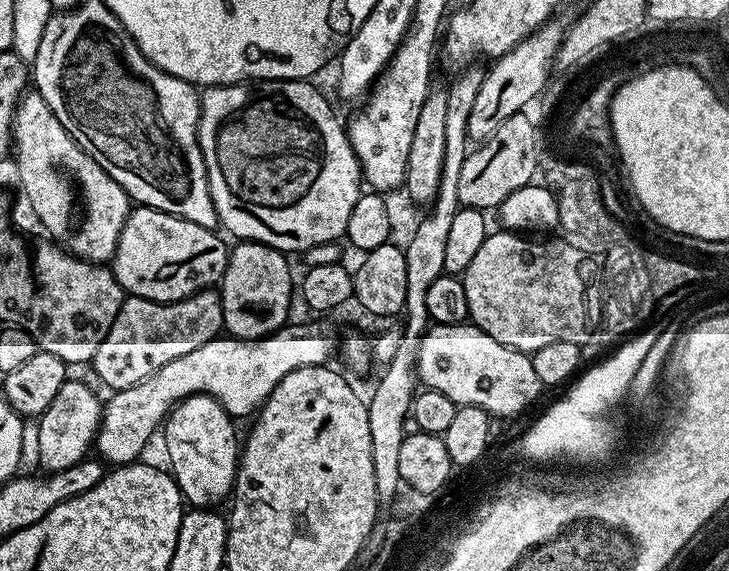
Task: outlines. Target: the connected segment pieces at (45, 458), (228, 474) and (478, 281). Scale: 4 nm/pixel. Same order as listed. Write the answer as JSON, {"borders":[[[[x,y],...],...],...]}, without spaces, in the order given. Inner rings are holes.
{"borders":[[[[65,380],[58,394],[54,394],[54,402],[50,402],[38,418],[37,424],[40,425],[36,428],[36,444],[41,469],[49,473],[60,472],[85,459],[100,430],[101,415],[101,397],[96,397],[80,380]]],[[[187,396],[181,400],[162,425],[164,448],[168,451],[168,464],[172,477],[183,494],[185,501],[193,509],[215,509],[224,499],[227,501],[233,495],[238,467],[238,440],[236,444],[236,428],[233,417],[219,404],[213,396]]],[[[497,231],[478,246],[474,262],[470,262],[462,274],[471,323],[499,344],[529,354],[542,350],[542,346],[550,346],[550,342],[589,343],[600,324],[600,292],[591,280],[596,264],[584,257],[587,256],[585,249],[576,248],[563,238],[527,240],[528,236],[519,231]]]]}

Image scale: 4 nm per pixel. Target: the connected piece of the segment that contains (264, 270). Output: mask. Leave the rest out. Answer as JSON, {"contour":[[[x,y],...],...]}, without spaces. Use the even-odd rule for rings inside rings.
{"contour":[[[240,242],[235,246],[228,253],[228,265],[218,288],[224,307],[224,328],[227,335],[237,340],[261,340],[289,323],[288,308],[294,297],[289,257],[265,244]]]}

